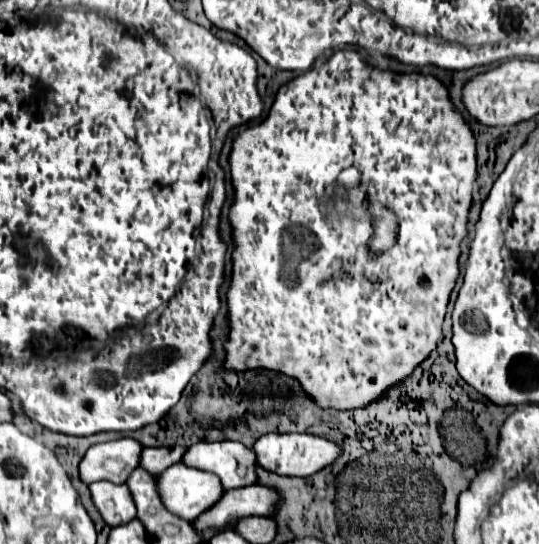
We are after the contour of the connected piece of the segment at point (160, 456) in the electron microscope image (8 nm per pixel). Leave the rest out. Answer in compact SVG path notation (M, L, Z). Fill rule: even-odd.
M181 445L171 447L171 449L167 449L167 447L155 447L155 449L153 447L143 447L139 467L143 467L151 475L159 475L169 465L179 463L183 453L185 453L185 447L181 447Z

